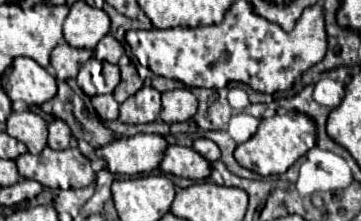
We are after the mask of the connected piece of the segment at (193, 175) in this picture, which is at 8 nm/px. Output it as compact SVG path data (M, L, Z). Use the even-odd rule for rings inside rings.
M168 145L160 161L160 171L192 181L202 181L210 175L210 163L190 147Z

